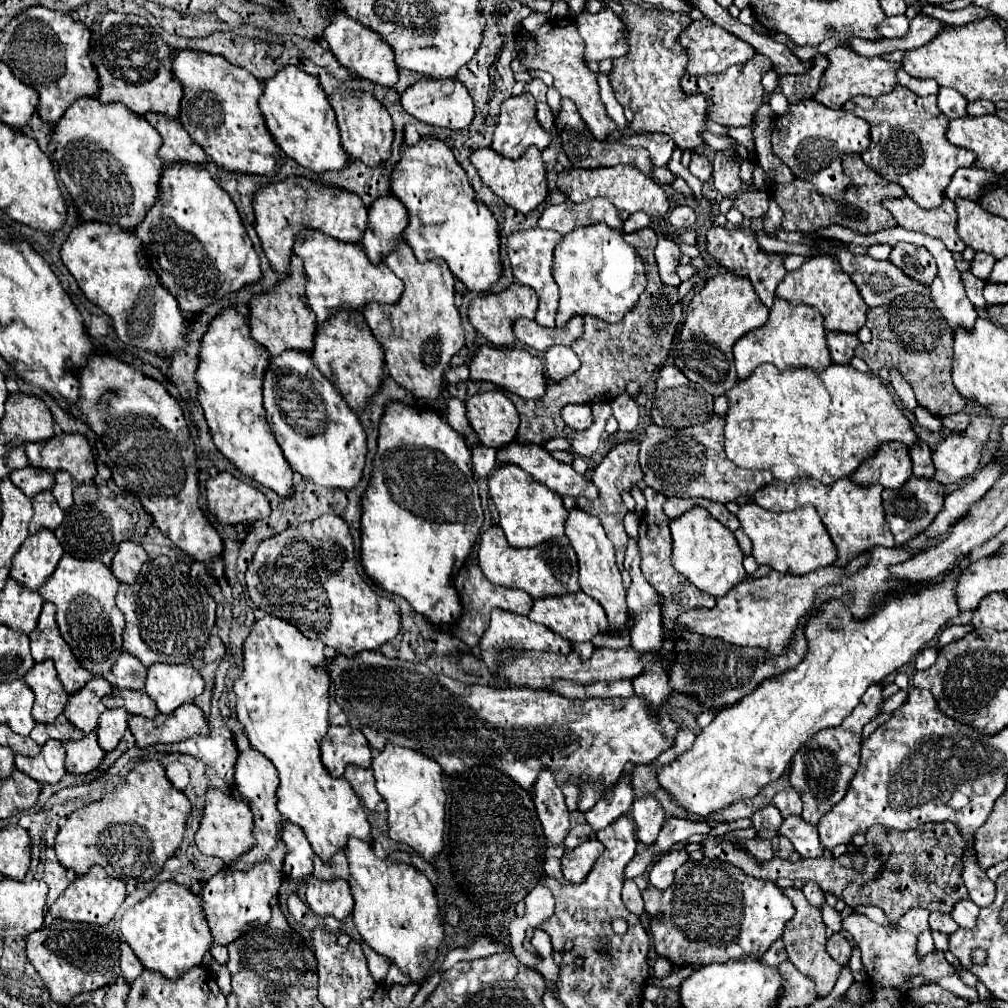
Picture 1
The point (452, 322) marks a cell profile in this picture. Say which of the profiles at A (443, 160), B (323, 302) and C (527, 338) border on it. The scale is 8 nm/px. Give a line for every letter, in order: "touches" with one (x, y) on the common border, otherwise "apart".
A: touches (429, 259)
B: touches (400, 294)
C: apart

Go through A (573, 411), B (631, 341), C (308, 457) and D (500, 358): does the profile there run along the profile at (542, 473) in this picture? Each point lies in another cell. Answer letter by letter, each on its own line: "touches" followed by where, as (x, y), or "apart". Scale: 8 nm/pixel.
A: apart
B: touches (528, 443)
C: apart
D: apart

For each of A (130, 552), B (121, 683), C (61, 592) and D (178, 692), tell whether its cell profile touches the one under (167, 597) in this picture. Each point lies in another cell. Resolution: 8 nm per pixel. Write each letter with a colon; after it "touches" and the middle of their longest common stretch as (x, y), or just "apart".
A: touches (136, 576)
B: touches (136, 657)
C: touches (123, 616)
D: touches (171, 663)

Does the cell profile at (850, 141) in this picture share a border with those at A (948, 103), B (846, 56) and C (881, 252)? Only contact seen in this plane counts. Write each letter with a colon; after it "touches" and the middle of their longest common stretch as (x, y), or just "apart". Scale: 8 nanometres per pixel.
A: apart
B: touches (825, 105)
C: apart

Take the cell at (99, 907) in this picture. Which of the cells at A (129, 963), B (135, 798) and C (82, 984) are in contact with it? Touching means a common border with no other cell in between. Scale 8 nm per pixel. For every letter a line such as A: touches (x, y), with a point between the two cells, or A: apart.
A: apart
B: touches (105, 870)
C: touches (77, 921)

